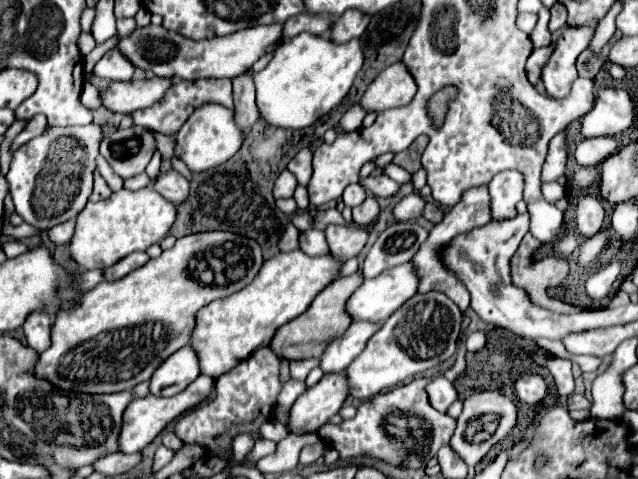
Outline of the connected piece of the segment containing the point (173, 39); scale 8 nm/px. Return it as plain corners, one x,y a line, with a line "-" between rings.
267,24
265,28
245,28
241,32
233,32
223,38
211,40
189,40
173,30
165,30
163,26
147,26
137,28
133,36
121,38
119,50
141,70
151,70
155,76
173,76
183,80
197,78
235,78
247,72
263,54
271,52
281,40
283,24

